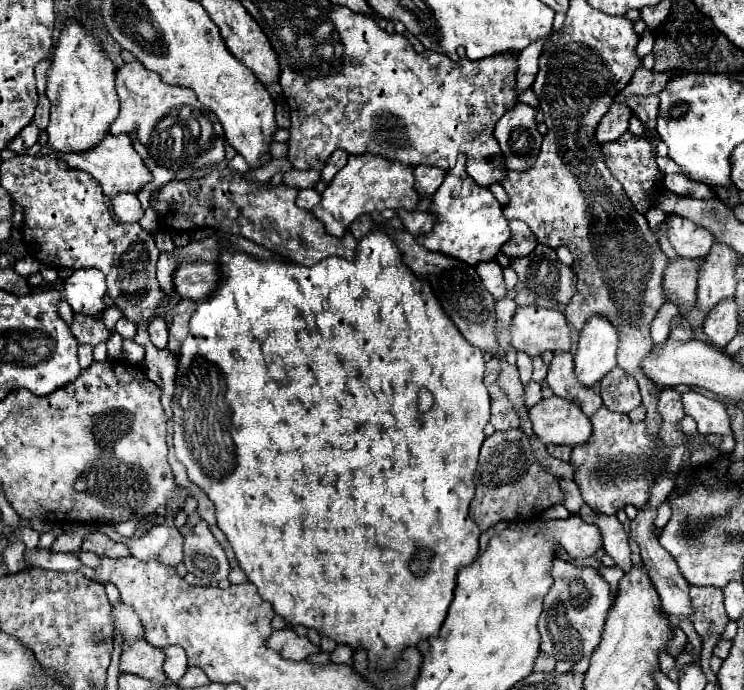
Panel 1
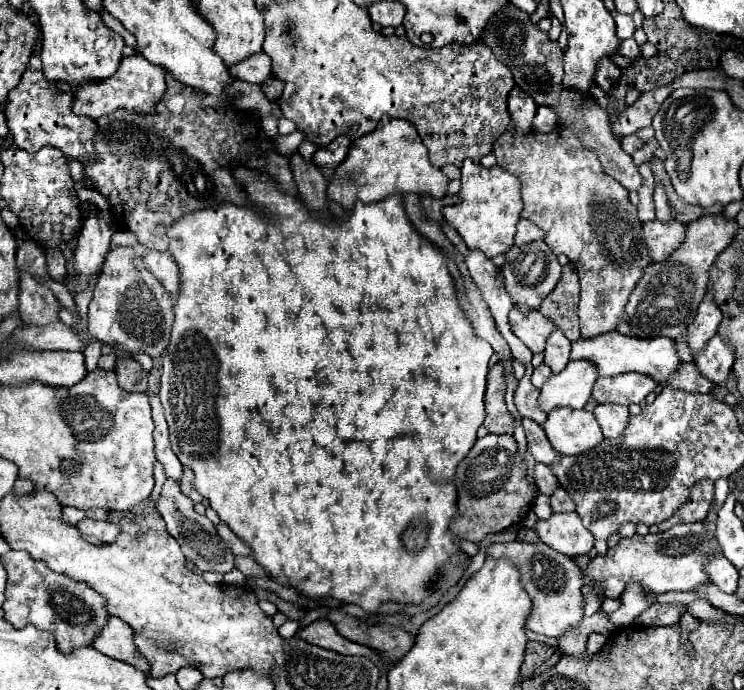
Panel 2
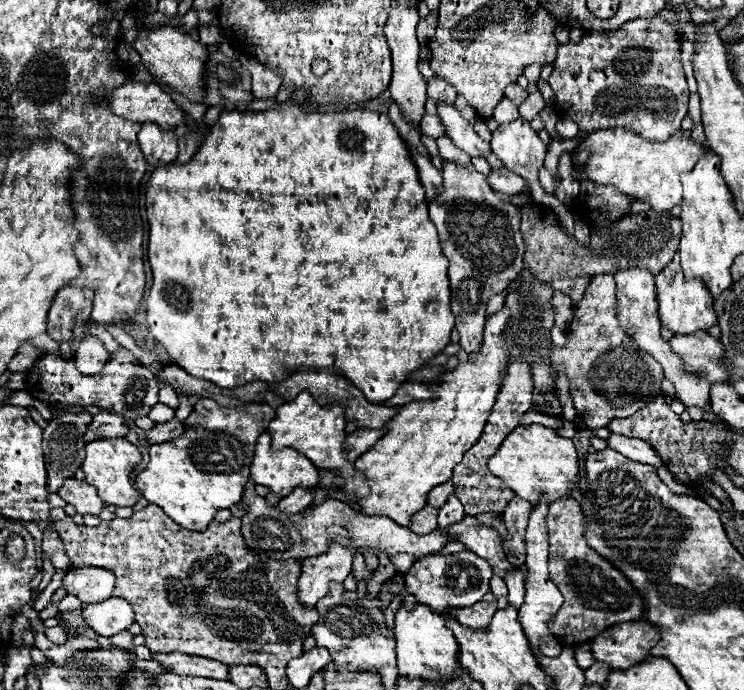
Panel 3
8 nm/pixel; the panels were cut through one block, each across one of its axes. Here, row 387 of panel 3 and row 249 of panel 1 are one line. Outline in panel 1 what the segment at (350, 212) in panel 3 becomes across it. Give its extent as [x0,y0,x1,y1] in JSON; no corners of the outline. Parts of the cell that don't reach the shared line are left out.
[172,228,490,666]

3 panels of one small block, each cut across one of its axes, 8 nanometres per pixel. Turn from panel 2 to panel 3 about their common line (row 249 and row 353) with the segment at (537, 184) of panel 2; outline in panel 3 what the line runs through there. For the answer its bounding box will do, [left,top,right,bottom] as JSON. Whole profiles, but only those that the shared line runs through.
[550,274,664,428]

